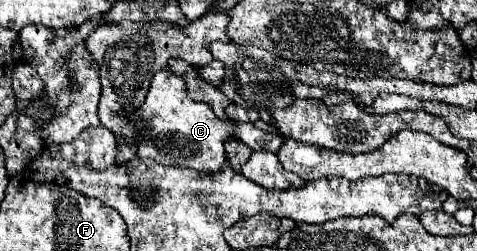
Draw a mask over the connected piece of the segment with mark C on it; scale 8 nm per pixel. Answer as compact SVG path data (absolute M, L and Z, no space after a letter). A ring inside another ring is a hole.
M168 70L158 72L152 82L150 90L134 112L120 114L126 122L142 120L146 126L142 132L136 132L134 136L122 138L126 146L136 148L138 158L152 158L164 166L184 166L200 172L212 172L220 170L224 166L224 138L236 136L242 142L246 142L252 150L268 150L276 152L282 146L282 136L264 134L254 124L242 124L242 122L224 122L220 120L212 108L204 102L196 102L186 94L186 82L182 76L176 76Z

